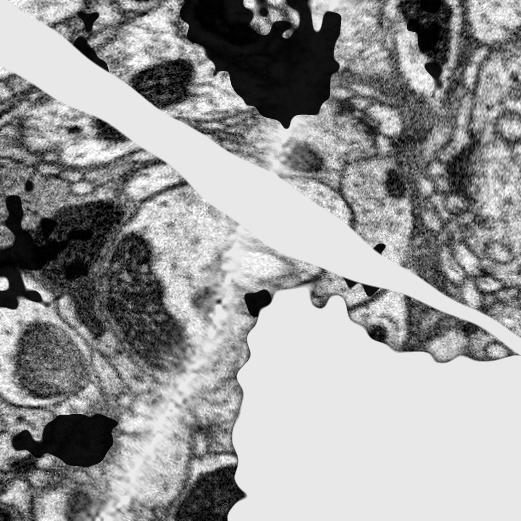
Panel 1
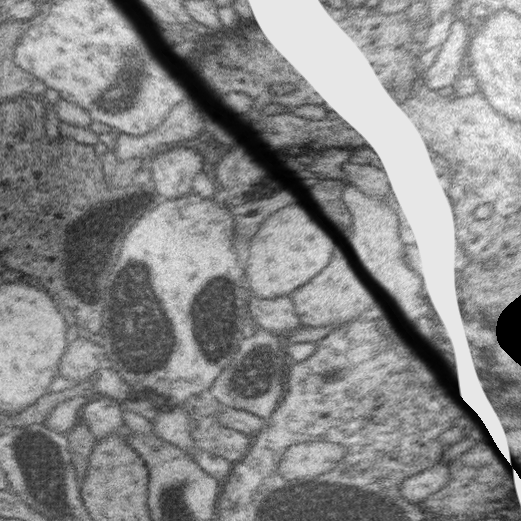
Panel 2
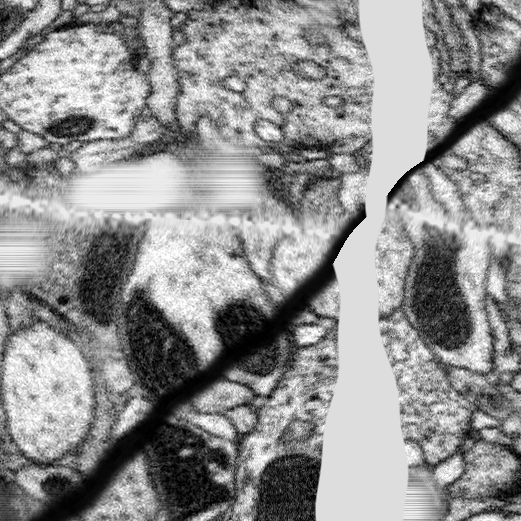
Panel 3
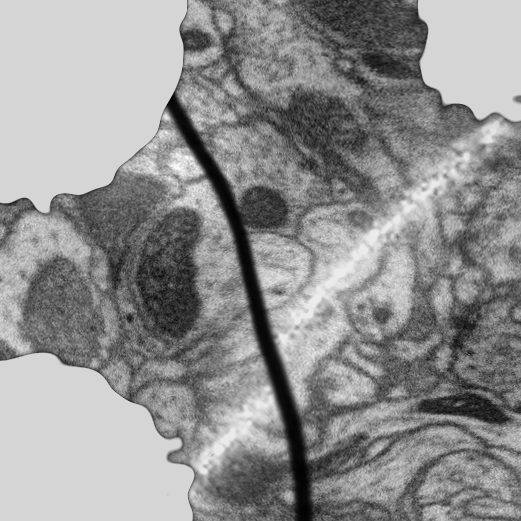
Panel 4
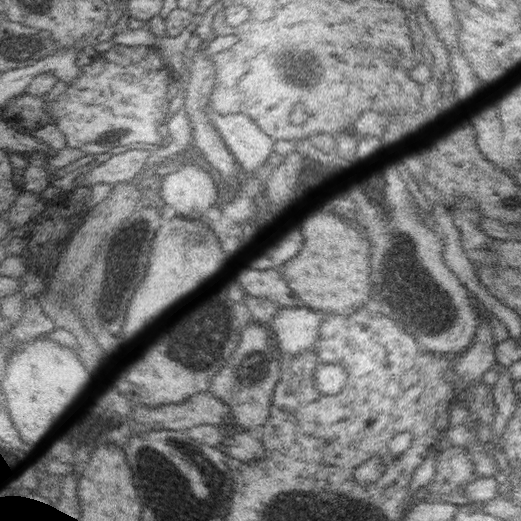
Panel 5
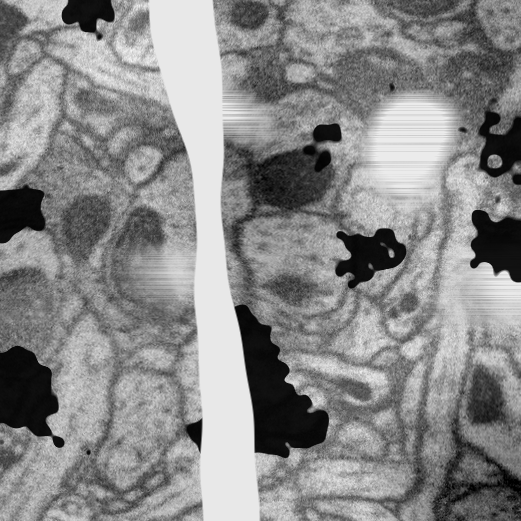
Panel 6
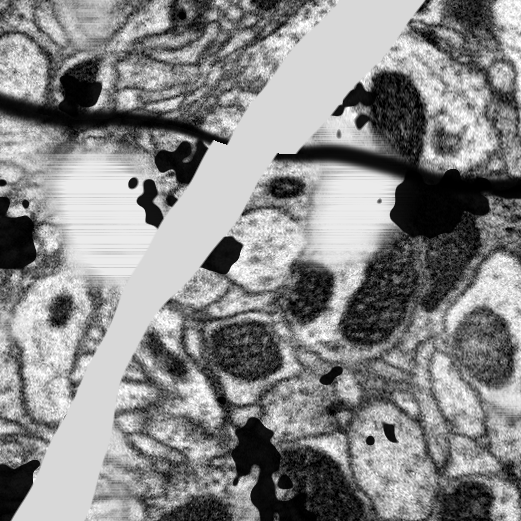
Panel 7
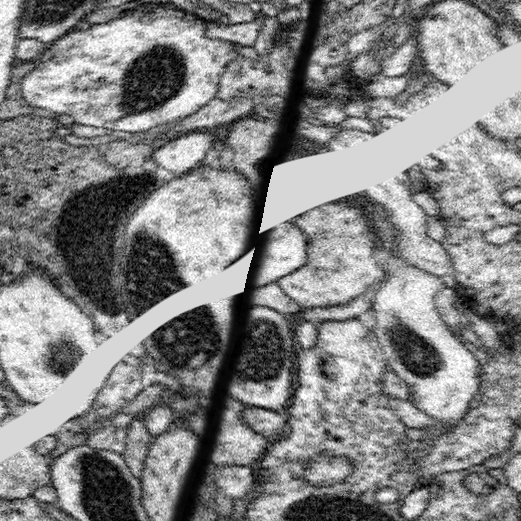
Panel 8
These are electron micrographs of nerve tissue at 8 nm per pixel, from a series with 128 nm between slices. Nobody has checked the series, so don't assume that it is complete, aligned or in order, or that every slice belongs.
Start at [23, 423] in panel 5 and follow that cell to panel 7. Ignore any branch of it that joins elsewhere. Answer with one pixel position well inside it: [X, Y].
[497, 334]

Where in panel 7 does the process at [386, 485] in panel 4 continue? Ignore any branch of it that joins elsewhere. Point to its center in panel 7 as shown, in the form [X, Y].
[49, 321]

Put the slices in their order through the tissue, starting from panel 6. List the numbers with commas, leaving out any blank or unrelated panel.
6, 4, 1, 7, 8, 2, 3, 5

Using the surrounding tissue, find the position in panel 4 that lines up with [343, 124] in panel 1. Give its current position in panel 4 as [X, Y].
[300, 178]

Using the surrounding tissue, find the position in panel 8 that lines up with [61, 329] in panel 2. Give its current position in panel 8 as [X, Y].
[86, 338]

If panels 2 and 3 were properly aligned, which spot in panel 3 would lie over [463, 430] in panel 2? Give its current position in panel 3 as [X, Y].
[471, 429]

